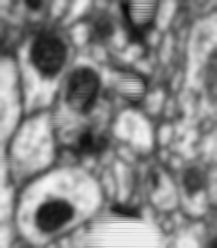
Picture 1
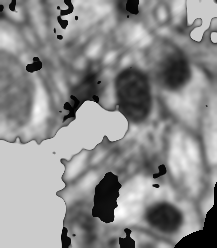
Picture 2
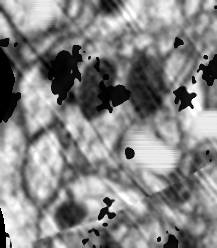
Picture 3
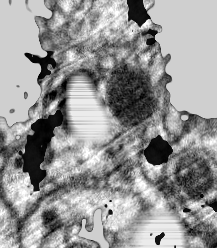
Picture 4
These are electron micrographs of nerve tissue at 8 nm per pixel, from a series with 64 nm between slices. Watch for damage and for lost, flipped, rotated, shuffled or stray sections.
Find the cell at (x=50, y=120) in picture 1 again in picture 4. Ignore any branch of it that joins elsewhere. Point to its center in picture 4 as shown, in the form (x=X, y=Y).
(x=21, y=180)

